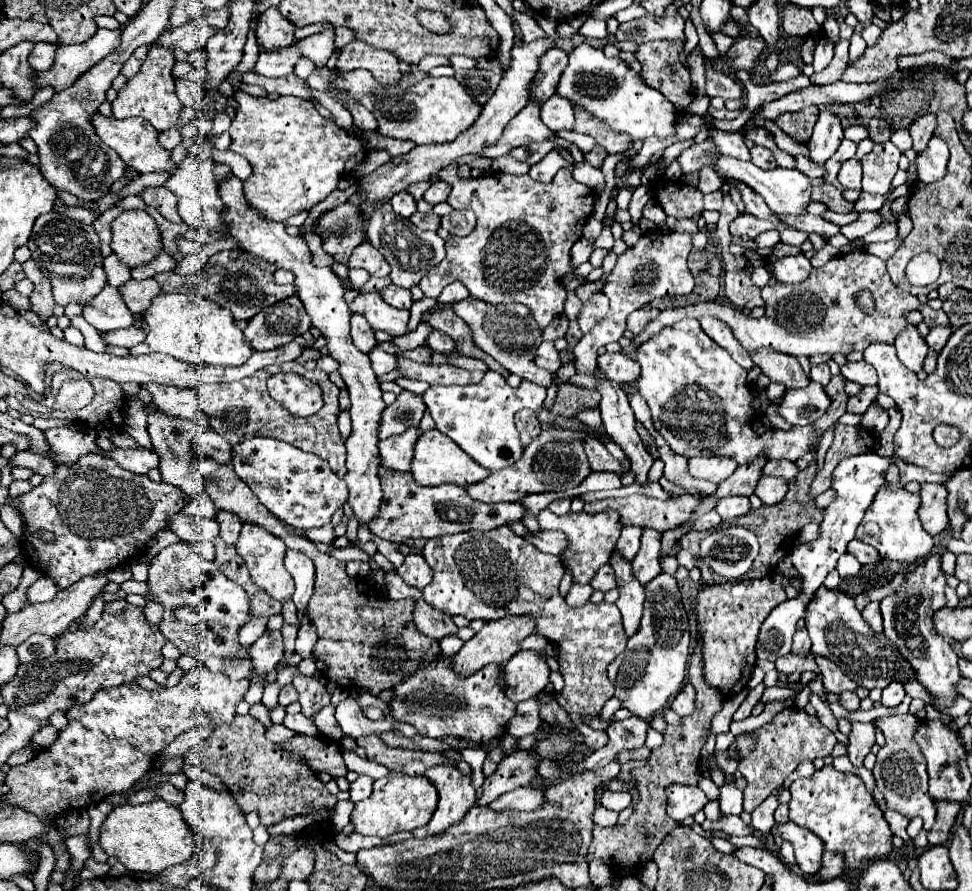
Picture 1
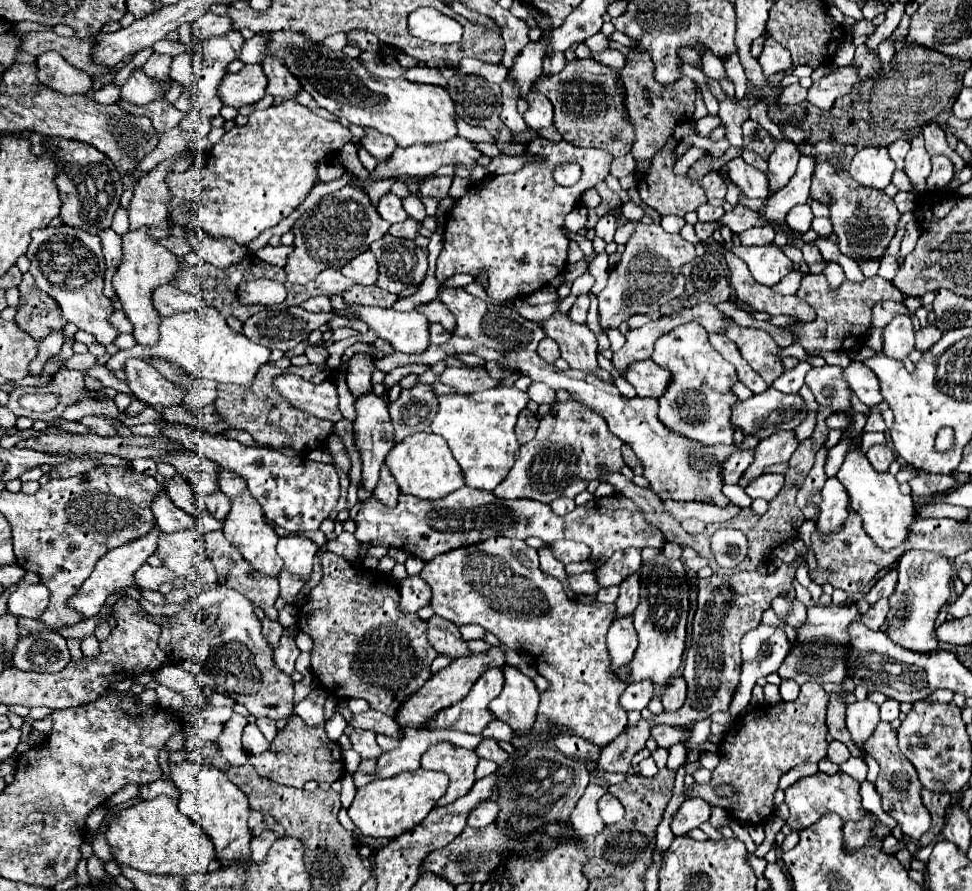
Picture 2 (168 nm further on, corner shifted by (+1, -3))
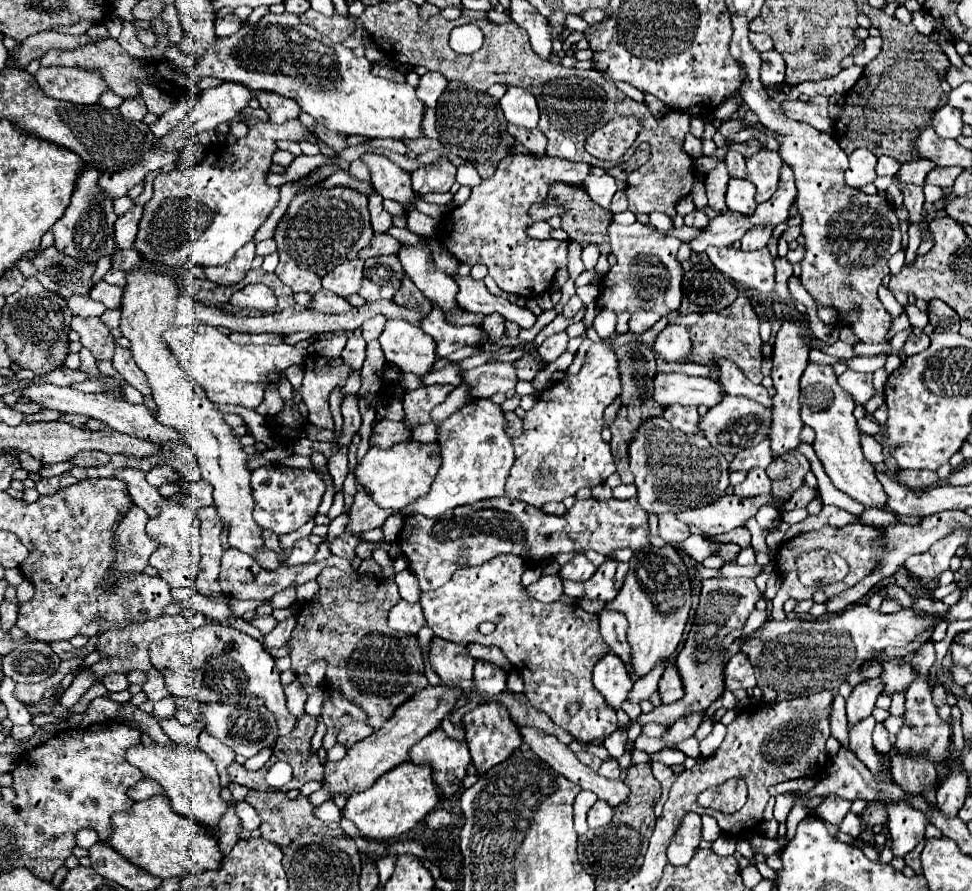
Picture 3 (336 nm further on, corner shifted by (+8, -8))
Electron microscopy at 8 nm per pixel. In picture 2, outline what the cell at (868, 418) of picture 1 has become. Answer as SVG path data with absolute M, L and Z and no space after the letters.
M872 411L866 425L864 425L864 431L886 431L886 423L882 419L882 415L878 411Z

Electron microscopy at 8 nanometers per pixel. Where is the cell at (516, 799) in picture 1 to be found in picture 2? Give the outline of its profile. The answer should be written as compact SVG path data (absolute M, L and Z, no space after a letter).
M494 799L492 801L482 801L474 811L470 811L468 825L472 825L472 827L486 827L486 825L490 825L490 821L496 819L494 815L498 815L496 801Z

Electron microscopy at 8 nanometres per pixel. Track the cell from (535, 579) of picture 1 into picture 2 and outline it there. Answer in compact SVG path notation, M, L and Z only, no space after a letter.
M494 537L472 547L460 547L438 555L424 565L420 577L432 589L430 605L436 615L448 619L458 627L478 623L486 631L494 633L510 649L534 657L538 675L542 675L550 685L544 693L540 693L538 717L532 731L552 731L554 727L548 723L548 719L556 719L558 723L576 731L586 741L592 741L600 747L604 747L624 731L628 715L618 699L624 693L626 683L620 683L618 677L610 673L606 647L606 633L614 619L614 605L604 605L596 601L578 603L568 599L562 583L540 571L538 551L528 547L526 541L508 537Z

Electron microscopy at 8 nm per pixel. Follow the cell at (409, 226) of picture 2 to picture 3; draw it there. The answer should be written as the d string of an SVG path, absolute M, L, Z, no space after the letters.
M375 234L371 244L365 246L363 250L359 250L359 258L365 260L369 256L383 256L383 254L397 254L401 248L401 242L395 240L389 234Z

